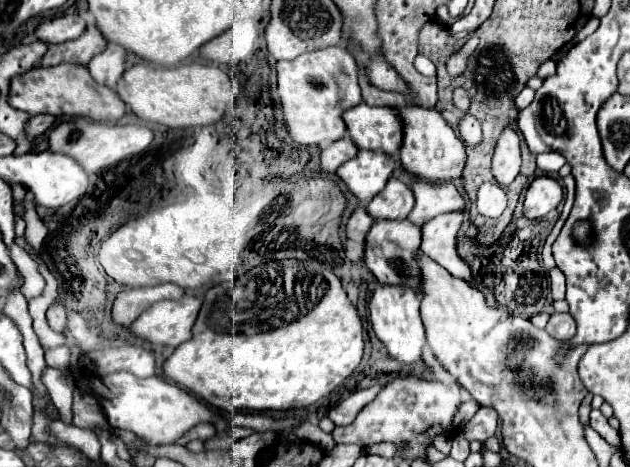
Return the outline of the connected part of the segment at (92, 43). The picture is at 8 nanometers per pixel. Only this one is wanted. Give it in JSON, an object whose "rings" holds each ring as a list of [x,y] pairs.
{"rings":[[[89,23],[85,33],[79,39],[59,43],[59,45],[47,45],[47,53],[43,55],[39,67],[53,67],[59,63],[75,63],[75,65],[87,67],[87,63],[95,55],[103,53],[105,47],[107,47],[107,41],[99,33],[99,29],[93,23]]]}

